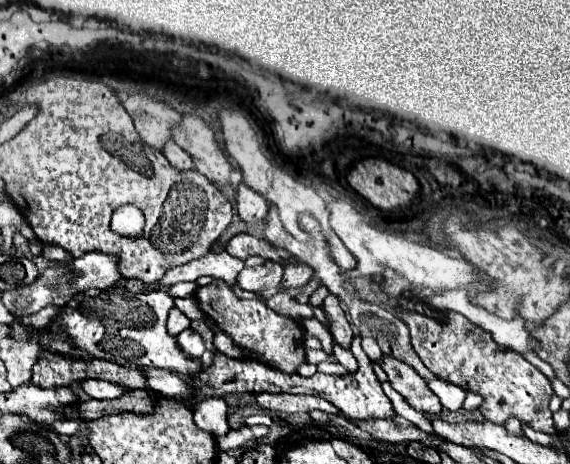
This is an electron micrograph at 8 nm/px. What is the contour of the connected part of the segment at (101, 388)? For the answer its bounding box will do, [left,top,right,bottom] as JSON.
[83,379,125,399]

